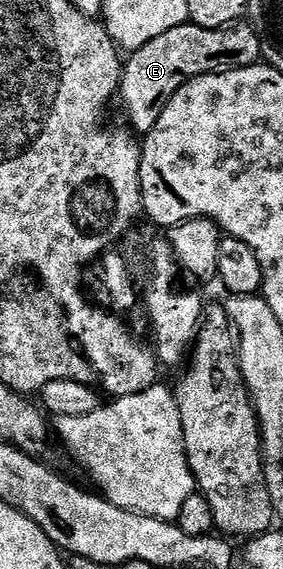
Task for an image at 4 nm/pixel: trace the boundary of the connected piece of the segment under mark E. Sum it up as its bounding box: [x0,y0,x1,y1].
[119,23,262,135]

